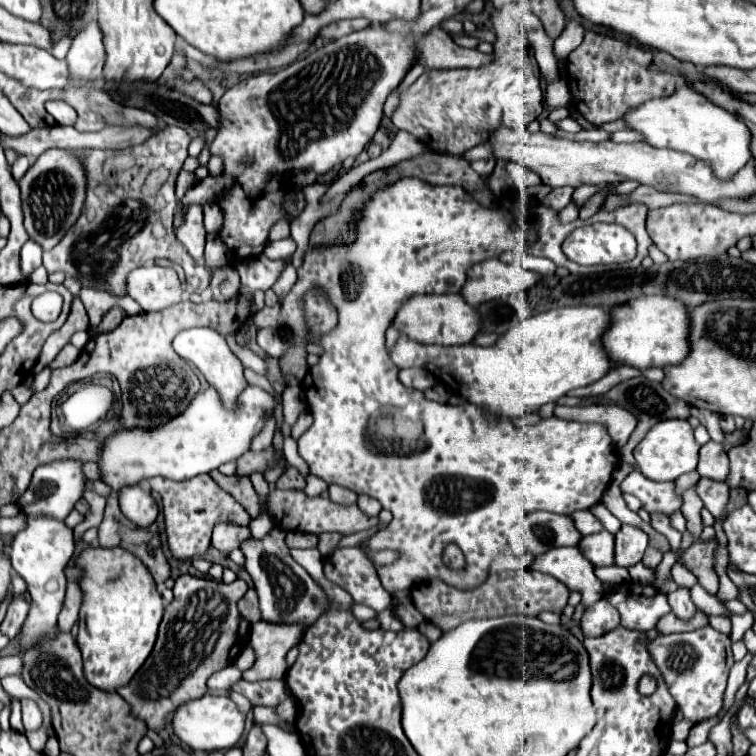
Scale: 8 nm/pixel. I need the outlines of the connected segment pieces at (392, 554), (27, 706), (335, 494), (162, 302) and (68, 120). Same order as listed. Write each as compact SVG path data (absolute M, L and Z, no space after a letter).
M367 541L359 543L359 549L367 555L367 559L369 559L373 565L391 565L395 559L399 559L399 551L391 551L391 549L373 551L373 549L367 549Z
M21 699L21 709L23 709L23 727L25 731L39 729L43 723L43 713L33 699Z
M329 485L329 499L341 505L353 505L357 501L357 493L349 491L347 487L339 487L339 485Z
M139 267L127 275L127 295L133 297L143 311L161 311L181 301L183 287L171 267Z
M47 101L47 113L57 121L57 125L73 125L77 119L75 109L71 109L65 101Z

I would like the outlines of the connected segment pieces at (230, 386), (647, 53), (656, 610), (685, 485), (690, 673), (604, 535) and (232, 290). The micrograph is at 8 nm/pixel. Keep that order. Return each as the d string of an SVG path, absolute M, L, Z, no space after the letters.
M193 327L193 329L185 329L181 331L175 341L173 341L173 349L179 357L183 357L185 361L193 363L203 377L209 381L211 387L215 387L219 391L219 397L223 401L225 407L235 407L235 401L239 397L239 393L247 387L247 381L243 377L243 365L241 361L231 353L231 349L225 343L225 337L219 335L213 329L207 327Z
M587 31L583 43L567 57L567 81L571 89L571 105L589 123L601 125L617 121L621 113L641 105L647 99L671 95L675 91L675 75L663 75L663 71L651 71L653 51L647 47L633 45L629 41Z
M633 581L617 585L603 599L619 611L621 627L629 629L655 629L659 617L671 611L665 593Z
M693 471L691 475L681 475L681 477L677 477L677 479L675 479L675 491L679 491L679 495L681 495L685 489L689 489L691 485L695 485L697 479L699 479L699 473L697 473L697 471Z
M709 625L689 633L657 635L651 641L649 651L669 685L669 693L683 711L683 719L697 725L717 715L717 711L721 709L723 691L727 687L727 675L733 665L731 641L727 635L711 629Z
M609 531L581 537L579 549L595 567L615 565L615 561L613 561L613 535Z
M223 267L223 269L213 269L211 271L211 291L215 301L227 301L233 299L239 293L239 275L233 267Z

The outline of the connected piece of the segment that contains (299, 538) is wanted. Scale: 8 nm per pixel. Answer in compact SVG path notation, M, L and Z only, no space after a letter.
M289 533L285 539L287 539L287 547L289 547L289 549L307 549L307 547L317 547L317 535Z

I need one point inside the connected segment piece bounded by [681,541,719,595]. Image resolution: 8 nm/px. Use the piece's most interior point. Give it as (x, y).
(698, 558)

